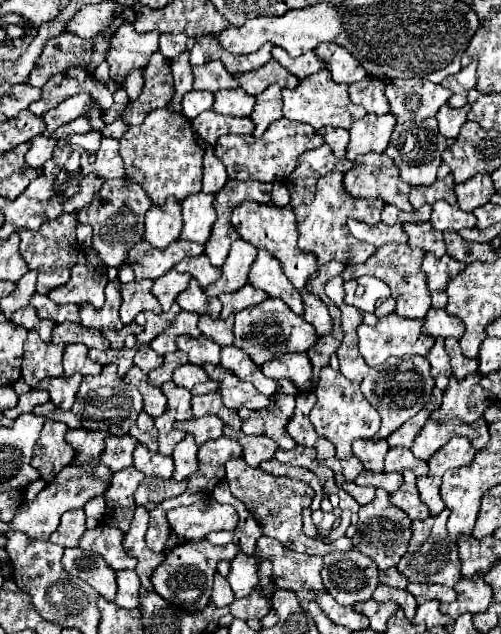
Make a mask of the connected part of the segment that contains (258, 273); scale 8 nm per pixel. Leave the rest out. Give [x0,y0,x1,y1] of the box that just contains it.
[249,250,303,316]

